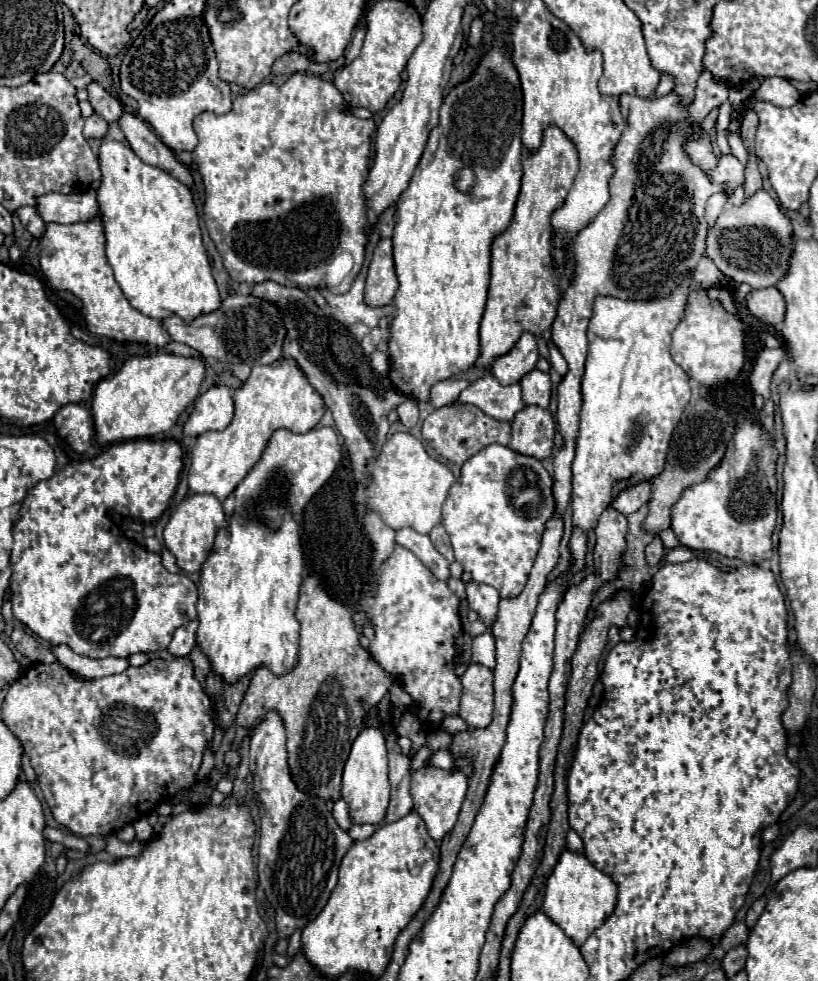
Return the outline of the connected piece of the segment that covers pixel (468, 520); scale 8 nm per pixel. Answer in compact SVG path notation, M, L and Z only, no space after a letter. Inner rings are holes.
M494 443L472 455L462 465L462 473L450 489L442 513L444 529L450 535L454 557L464 567L464 571L468 571L474 581L496 587L500 591L500 597L516 597L522 593L528 581L530 569L540 549L544 523L554 513L552 477L536 457L520 455L510 447Z

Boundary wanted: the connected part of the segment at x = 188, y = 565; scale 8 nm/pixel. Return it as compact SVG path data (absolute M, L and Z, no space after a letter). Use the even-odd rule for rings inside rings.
M186 495L170 513L170 519L164 527L164 543L168 551L176 557L176 565L186 571L186 573L196 573L200 571L202 563L212 551L214 545L214 535L218 527L226 525L226 515L222 509L222 503L214 495Z

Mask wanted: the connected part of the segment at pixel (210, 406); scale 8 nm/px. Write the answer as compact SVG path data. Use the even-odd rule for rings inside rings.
M212 385L202 393L184 423L186 435L202 435L206 431L222 431L234 417L234 391L226 385Z

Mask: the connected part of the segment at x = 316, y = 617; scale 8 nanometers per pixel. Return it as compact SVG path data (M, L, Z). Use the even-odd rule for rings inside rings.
M310 573L300 587L300 601L296 609L296 619L302 625L300 633L300 653L296 667L286 675L274 675L268 667L258 667L250 679L250 687L244 693L240 711L236 715L236 743L254 729L256 721L268 711L278 709L288 733L288 765L292 771L292 779L306 793L318 795L322 799L340 799L340 783L342 769L350 755L350 747L364 729L364 719L372 707L376 707L386 691L394 685L394 679L372 659L372 655L360 647L358 633L352 625L352 611L332 599L322 587L322 579L316 573Z

